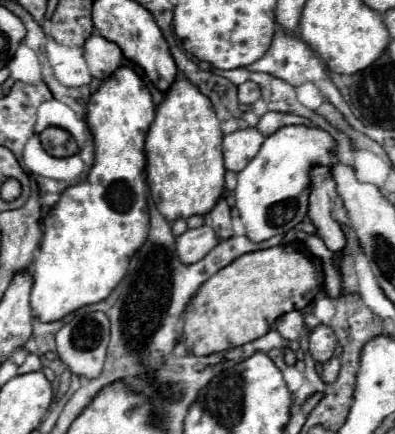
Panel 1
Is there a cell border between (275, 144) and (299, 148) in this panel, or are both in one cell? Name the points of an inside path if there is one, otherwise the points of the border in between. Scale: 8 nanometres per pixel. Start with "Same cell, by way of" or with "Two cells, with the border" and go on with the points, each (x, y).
Same cell, by way of (287, 146)

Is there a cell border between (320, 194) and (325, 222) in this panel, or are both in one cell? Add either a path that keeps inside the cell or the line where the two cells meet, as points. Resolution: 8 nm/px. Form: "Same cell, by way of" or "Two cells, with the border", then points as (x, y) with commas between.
Same cell, by way of (324, 208)

